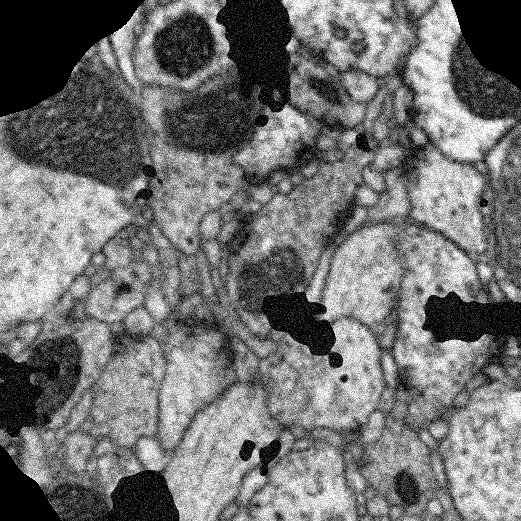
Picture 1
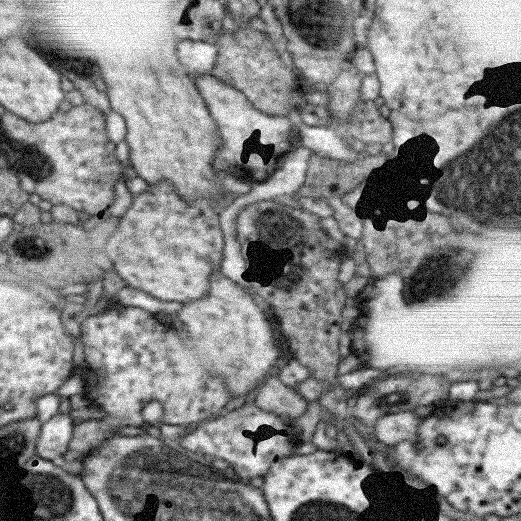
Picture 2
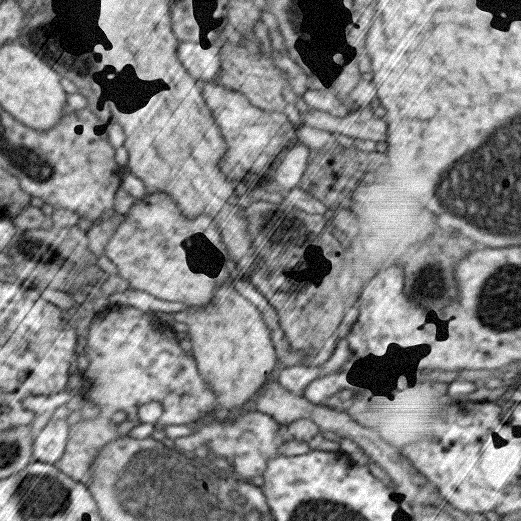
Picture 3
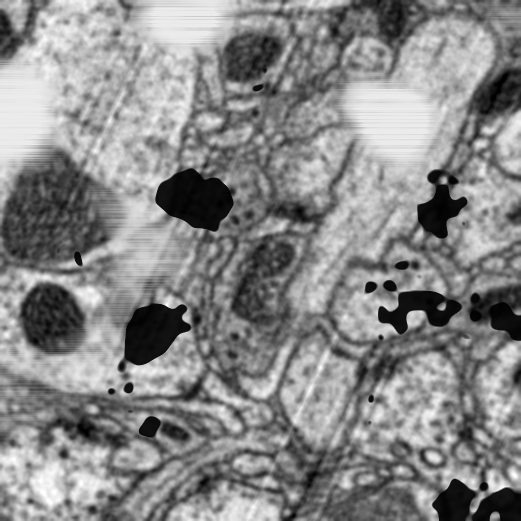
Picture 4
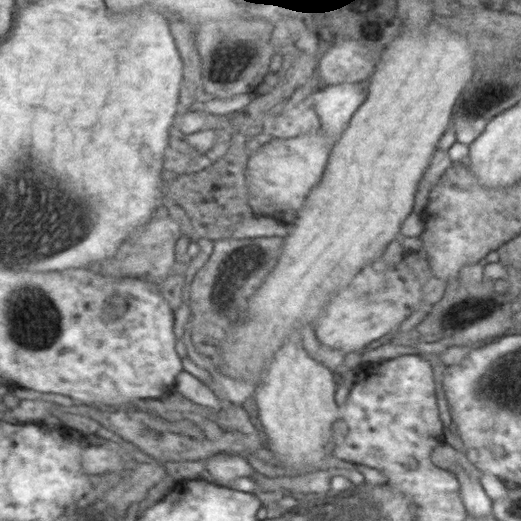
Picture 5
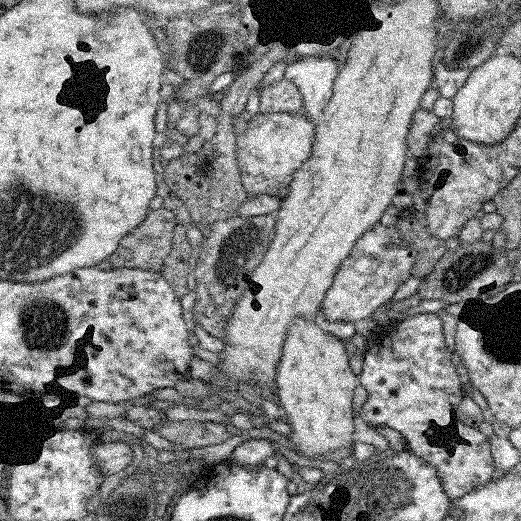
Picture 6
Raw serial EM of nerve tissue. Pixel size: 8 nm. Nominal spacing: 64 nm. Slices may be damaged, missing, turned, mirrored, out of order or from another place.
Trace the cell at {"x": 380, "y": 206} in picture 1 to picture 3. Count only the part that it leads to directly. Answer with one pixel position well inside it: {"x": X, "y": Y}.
{"x": 285, "y": 408}

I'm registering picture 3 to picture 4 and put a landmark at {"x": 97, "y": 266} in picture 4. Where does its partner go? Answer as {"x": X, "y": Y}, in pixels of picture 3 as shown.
{"x": 459, "y": 243}

